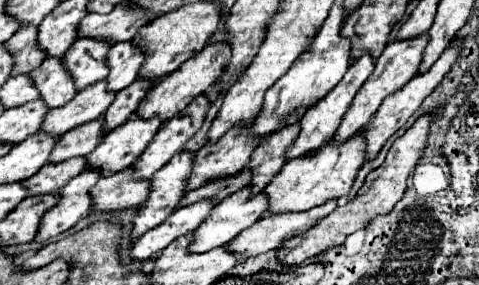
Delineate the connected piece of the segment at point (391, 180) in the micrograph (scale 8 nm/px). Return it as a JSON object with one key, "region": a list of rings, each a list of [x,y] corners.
{"region":[[[432,113],[428,115],[422,115],[414,121],[414,127],[410,127],[402,137],[398,137],[394,141],[394,145],[390,147],[384,163],[374,169],[364,185],[360,187],[358,195],[348,201],[344,207],[338,207],[336,211],[332,211],[328,217],[324,217],[320,223],[316,223],[312,229],[308,229],[306,233],[302,233],[300,236],[293,237],[283,243],[278,249],[278,259],[283,265],[299,265],[304,263],[306,259],[334,247],[334,245],[340,245],[344,243],[344,239],[354,233],[356,229],[360,229],[364,223],[368,223],[372,217],[376,215],[386,215],[404,195],[406,191],[406,179],[408,175],[414,171],[414,167],[418,165],[424,149],[426,149],[426,141],[428,141],[428,135],[430,135],[430,125],[432,125]]]}

